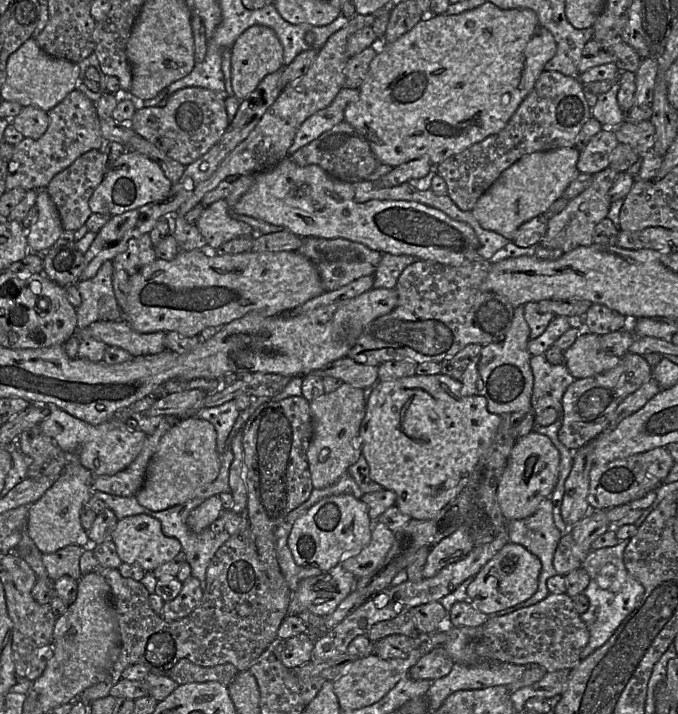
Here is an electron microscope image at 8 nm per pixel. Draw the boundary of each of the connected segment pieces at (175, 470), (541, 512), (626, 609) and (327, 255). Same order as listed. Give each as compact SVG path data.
M195 415L180 419L162 436L147 466L143 487L135 497L141 506L149 510L166 510L202 494L217 478L220 467L221 455L217 451L214 426Z
M551 498L544 499L538 506L537 510L531 516L521 520L511 520L507 524L507 532L511 543L520 544L533 553L542 563L541 573L539 575L539 585L537 591L528 600L521 602L515 606L500 610L491 616L502 616L513 613L514 611L534 605L549 595L547 588L547 580L556 575L553 565L553 557L557 549L558 543L562 537L553 519L554 503Z
M629 539L621 540L616 546L591 550L582 568L588 573L590 581L583 593L589 600L587 611L581 618L589 631L589 641L580 654L581 660L603 646L619 625L633 612L643 597L644 588L625 568L623 554Z
M306 237L302 239L302 245L297 252L307 257L315 265L324 292L339 289L361 277L374 275L382 258L381 252L344 238Z

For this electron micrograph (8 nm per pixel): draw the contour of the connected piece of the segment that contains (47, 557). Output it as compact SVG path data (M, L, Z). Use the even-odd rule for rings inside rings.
M68 545L58 551L42 555L42 562L48 577L56 581L62 576L69 576L74 580L82 577L80 571L80 558L84 548L78 545Z

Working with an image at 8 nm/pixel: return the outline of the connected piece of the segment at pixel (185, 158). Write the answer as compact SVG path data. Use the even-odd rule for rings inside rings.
M186 87L174 92L163 107L142 107L135 111L129 123L137 135L184 166L206 154L229 126L225 99L202 87Z

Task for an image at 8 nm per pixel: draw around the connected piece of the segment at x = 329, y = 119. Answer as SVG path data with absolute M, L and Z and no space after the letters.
M343 88L326 108L306 119L298 129L288 150L289 157L298 149L344 121L346 107L359 99L359 89Z

